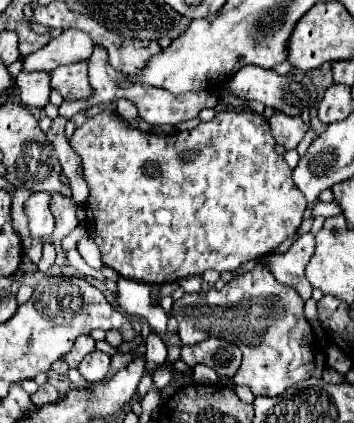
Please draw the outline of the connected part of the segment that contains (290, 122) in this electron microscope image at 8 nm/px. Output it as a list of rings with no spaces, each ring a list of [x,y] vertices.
[[[275,112],[269,118],[269,126],[271,126],[273,138],[285,150],[297,148],[297,144],[303,140],[303,136],[307,132],[307,124],[303,124],[301,116],[285,116],[283,112]]]

